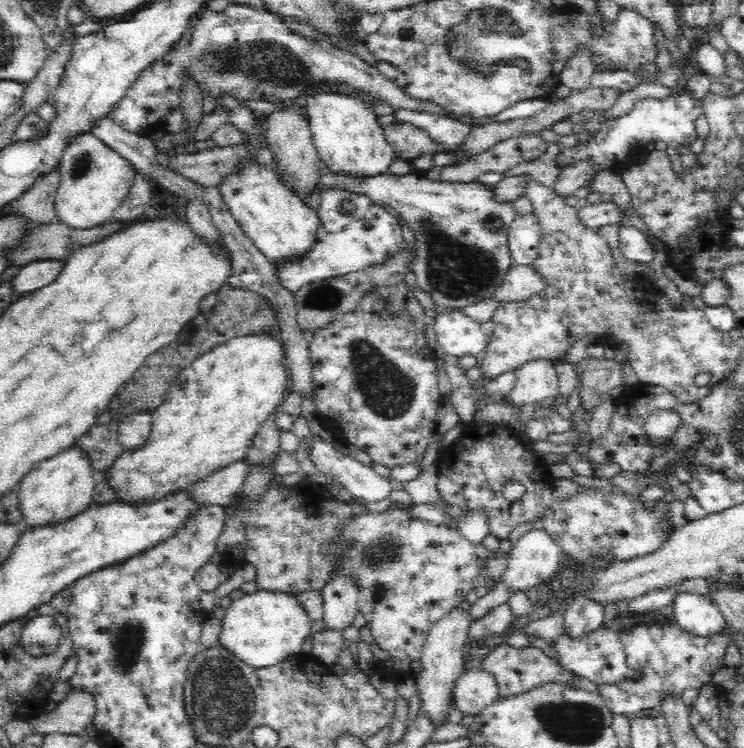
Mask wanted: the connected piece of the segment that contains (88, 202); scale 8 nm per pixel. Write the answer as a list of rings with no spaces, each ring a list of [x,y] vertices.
[[[91,132],[70,142],[57,170],[61,182],[55,196],[56,219],[71,229],[78,230],[91,229],[108,222],[124,202],[134,180],[133,164]]]

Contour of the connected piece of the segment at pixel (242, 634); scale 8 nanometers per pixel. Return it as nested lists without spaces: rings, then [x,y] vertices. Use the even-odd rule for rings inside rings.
[[[269,590],[244,593],[225,610],[219,642],[242,662],[261,669],[282,662],[291,654],[299,654],[304,640],[311,636],[312,621],[294,593]]]

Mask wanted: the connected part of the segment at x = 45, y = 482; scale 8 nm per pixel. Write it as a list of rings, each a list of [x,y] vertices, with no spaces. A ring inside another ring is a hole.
[[[72,445],[52,458],[40,462],[18,484],[18,504],[26,519],[26,526],[57,523],[86,510],[93,501],[97,483],[93,475],[89,454],[80,445]]]

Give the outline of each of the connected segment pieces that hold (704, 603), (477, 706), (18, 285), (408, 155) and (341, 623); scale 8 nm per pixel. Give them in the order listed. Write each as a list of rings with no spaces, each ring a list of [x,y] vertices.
[[[677,592],[672,605],[669,621],[678,629],[699,637],[713,637],[722,634],[727,626],[721,610],[710,597]]]
[[[479,668],[465,670],[454,685],[453,705],[464,716],[476,716],[498,699],[495,678]]]
[[[39,260],[29,262],[18,270],[9,280],[14,294],[28,295],[50,284],[62,268],[63,261]]]
[[[392,122],[383,126],[386,140],[393,148],[396,159],[412,160],[419,156],[420,153],[430,153],[437,150],[437,153],[445,152],[438,149],[433,140],[417,126],[410,123]]]
[[[334,578],[320,590],[325,628],[344,632],[358,612],[358,589],[348,579]]]

